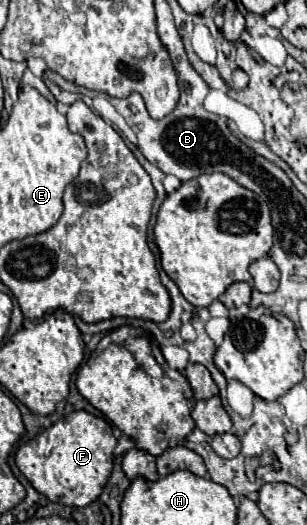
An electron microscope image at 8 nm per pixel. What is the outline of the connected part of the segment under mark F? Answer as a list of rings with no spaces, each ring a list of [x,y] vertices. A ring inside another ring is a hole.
[[[72,411],[68,417],[44,429],[16,451],[16,465],[32,487],[54,503],[86,507],[100,497],[114,465],[116,437],[112,425],[88,411]]]

